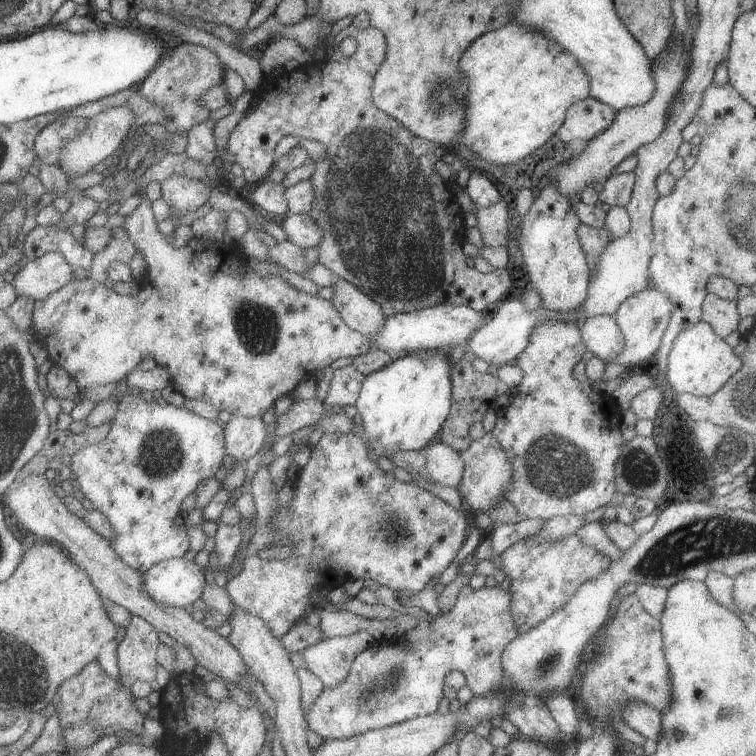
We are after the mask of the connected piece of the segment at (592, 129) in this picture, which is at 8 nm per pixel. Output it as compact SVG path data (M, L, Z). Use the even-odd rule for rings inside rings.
M583 98L565 110L563 122L554 133L561 142L591 141L612 124L615 111L593 98Z

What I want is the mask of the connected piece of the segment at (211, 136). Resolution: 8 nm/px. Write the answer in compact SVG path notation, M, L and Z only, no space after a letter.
M207 120L201 125L195 126L189 132L188 143L184 151L189 158L203 162L205 166L218 163L217 146L215 146L215 123L217 120Z

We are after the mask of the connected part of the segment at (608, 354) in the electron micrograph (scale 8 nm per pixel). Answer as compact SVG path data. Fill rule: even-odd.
M596 315L585 319L579 324L579 332L586 350L605 365L625 346L621 330L611 315Z

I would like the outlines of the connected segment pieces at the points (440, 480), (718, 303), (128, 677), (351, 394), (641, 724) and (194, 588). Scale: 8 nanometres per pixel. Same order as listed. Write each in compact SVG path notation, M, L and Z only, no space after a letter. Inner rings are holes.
M443 441L429 445L424 451L427 453L427 476L431 476L434 483L459 490L464 472L461 453Z
M707 293L703 298L701 311L701 321L707 322L713 333L721 339L735 331L740 322L735 302L721 300L713 293Z
M133 615L131 624L126 631L124 639L118 646L118 660L121 668L121 680L119 681L123 687L127 687L129 693L132 693L130 688L133 682L137 680L145 680L146 682L163 681L164 674L157 660L158 651L161 647L160 631L157 630L152 623L149 623L145 618L138 615Z
M352 364L334 371L330 390L325 399L326 405L355 406L364 387L366 374L357 370Z
M627 701L620 712L625 724L639 732L641 736L658 739L660 735L660 716L652 706L643 705L641 701Z
M171 558L159 562L144 574L145 590L157 600L170 606L185 608L201 599L207 583L205 566L185 558Z

